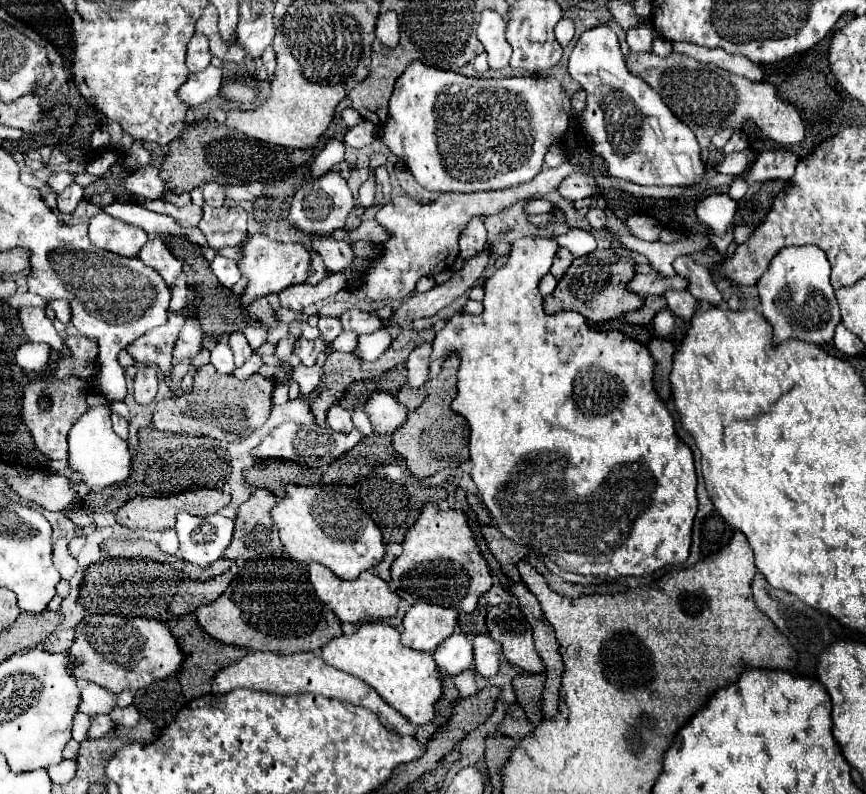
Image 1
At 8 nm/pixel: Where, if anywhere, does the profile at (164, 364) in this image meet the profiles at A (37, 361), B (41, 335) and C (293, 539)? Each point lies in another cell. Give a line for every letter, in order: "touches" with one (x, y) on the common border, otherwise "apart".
A: apart
B: apart
C: apart

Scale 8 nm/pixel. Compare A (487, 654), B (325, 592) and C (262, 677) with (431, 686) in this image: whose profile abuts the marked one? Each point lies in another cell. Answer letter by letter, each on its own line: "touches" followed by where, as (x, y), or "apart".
A: apart
B: touches (368, 619)
C: touches (369, 687)

